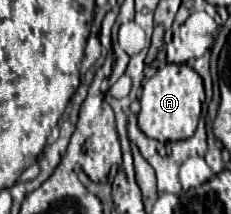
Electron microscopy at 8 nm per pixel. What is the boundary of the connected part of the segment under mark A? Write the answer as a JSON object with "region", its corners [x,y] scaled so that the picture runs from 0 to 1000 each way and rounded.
{"region":[[[723,294],[654,350],[619,397],[610,444],[610,519],[602,519],[602,603],[680,659],[775,659],[818,650],[844,603],[870,537],[870,491],[887,463],[879,369],[870,350],[827,322],[818,304],[758,304]]]}

